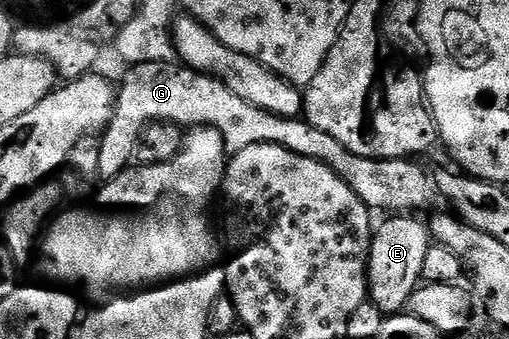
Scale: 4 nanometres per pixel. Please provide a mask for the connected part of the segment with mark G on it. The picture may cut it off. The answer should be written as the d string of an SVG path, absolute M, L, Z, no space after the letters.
M154 61L133 65L129 69L123 84L117 85L118 101L114 107L112 118L108 126L101 133L98 145L100 146L100 177L103 181L113 180L121 172L131 167L134 160L134 151L138 148L138 139L143 130L149 124L157 120L170 120L174 124L183 126L197 126L199 128L215 128L224 138L227 153L233 154L244 150L247 146L257 144L275 144L292 150L292 154L300 154L304 158L319 160L324 166L328 166L352 190L365 202L371 210L383 208L386 214L410 214L414 208L430 208L434 203L439 203L440 195L438 184L433 175L418 165L413 159L405 160L377 160L376 158L364 158L360 154L352 154L348 146L336 142L332 134L324 134L324 130L316 130L305 118L296 116L277 116L268 110L262 110L260 106L252 106L252 102L244 102L244 98L232 94L228 86L224 86L222 80L215 76L208 76L204 72L197 72L194 68L188 68L185 64L175 61Z

